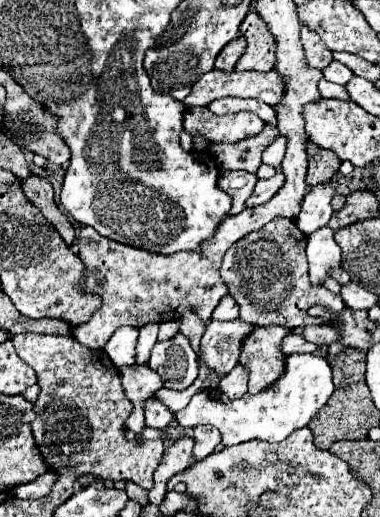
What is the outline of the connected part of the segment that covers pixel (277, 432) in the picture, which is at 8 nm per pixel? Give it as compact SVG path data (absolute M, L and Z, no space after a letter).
M292 354L286 358L286 374L274 382L274 386L258 392L244 394L238 400L230 400L220 390L198 392L192 396L190 404L176 414L176 420L184 428L194 428L198 424L216 426L222 434L222 444L232 446L246 440L266 440L280 442L286 440L294 430L308 426L308 422L322 410L334 392L332 370L324 356L320 354Z

